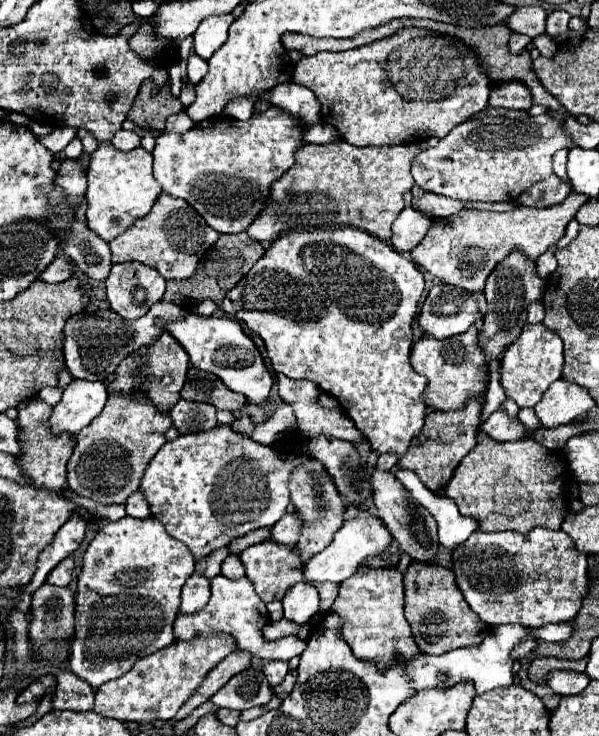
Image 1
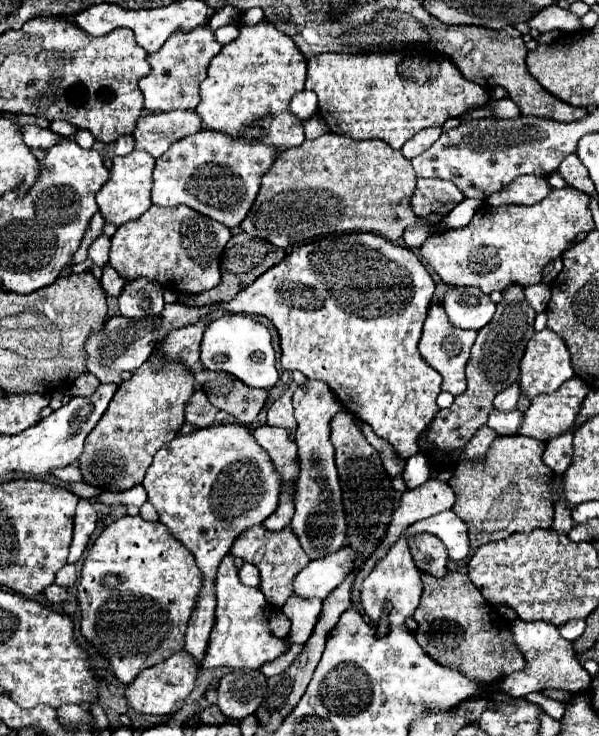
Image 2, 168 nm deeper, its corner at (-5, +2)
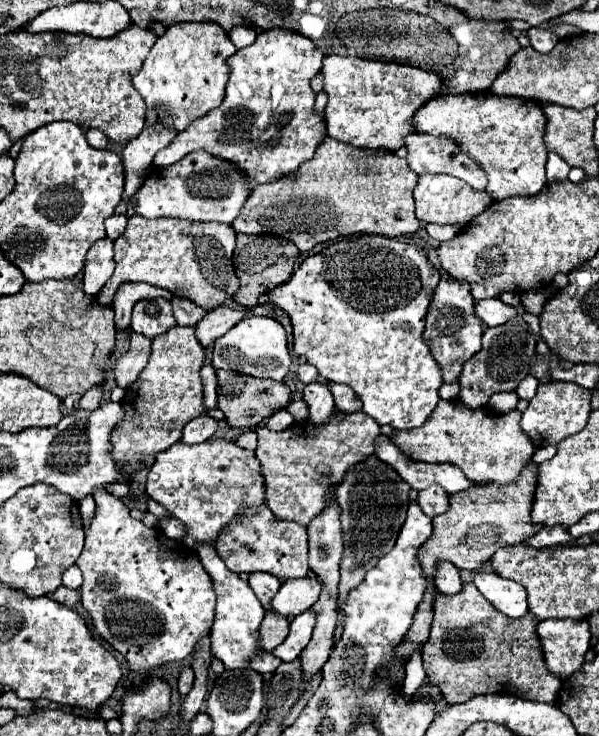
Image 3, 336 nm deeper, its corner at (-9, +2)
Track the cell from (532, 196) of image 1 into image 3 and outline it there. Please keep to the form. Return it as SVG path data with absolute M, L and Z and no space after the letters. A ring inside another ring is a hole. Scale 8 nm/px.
M449 94L429 100L413 116L415 130L421 134L449 136L463 146L463 152L481 164L489 176L487 194L497 202L511 196L535 196L545 186L547 148L543 142L545 116L535 100L515 96Z

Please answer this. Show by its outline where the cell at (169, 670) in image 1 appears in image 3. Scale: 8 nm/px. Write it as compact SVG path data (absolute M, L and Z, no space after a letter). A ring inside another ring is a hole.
M187 666L187 668L181 668L181 674L179 674L179 680L177 680L177 686L179 686L179 692L181 694L187 694L191 690L191 684L193 684L193 670Z

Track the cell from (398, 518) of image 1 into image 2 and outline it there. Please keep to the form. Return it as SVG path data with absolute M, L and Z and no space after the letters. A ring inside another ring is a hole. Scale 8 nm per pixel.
M421 534L409 544L413 560L421 572L431 574L435 578L443 578L447 574L447 550L437 536Z

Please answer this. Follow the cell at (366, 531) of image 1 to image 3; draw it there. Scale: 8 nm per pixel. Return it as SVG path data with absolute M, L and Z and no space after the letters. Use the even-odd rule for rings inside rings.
M319 576L287 580L281 584L279 592L275 594L275 598L271 602L271 610L279 612L283 616L297 616L303 610L311 608L317 602L319 594L321 594Z

